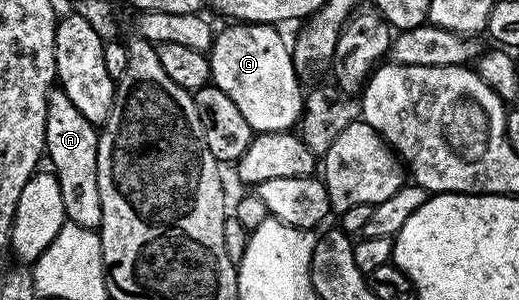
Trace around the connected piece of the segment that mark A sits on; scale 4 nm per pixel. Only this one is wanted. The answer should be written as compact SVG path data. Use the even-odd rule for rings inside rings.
M60 88L51 89L46 101L44 136L46 137L45 157L50 158L52 173L60 184L60 197L64 199L67 219L78 226L97 231L102 225L100 212L100 180L96 172L98 159L98 136L100 130L95 123L84 117L76 104Z

